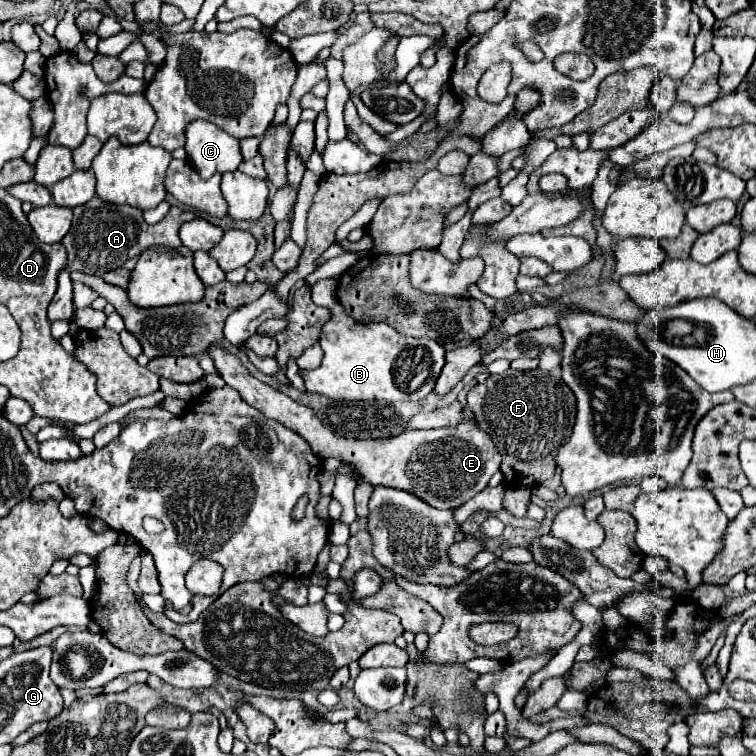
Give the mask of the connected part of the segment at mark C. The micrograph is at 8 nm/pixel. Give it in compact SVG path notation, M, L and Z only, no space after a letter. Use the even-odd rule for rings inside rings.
M189 122L185 126L185 140L189 162L203 178L211 178L215 172L233 172L243 160L239 140L211 122Z

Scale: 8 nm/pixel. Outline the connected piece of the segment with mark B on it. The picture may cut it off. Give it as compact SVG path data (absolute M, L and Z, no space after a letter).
M319 280L311 286L313 302L331 310L329 322L321 330L319 344L325 352L323 362L315 370L301 370L301 378L309 392L331 396L337 400L421 400L425 398L445 364L445 350L431 338L413 338L395 328L379 324L361 324L345 314L336 297L335 280Z

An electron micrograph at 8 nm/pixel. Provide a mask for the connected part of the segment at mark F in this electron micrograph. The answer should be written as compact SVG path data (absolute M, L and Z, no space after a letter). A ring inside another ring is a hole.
M509 368L503 374L491 374L485 384L475 384L467 394L467 406L475 412L477 424L491 434L499 454L503 456L501 474L503 484L507 488L515 486L539 486L555 474L555 454L557 450L569 440L573 424L575 424L575 394L563 382L559 372L545 372L545 370L529 370L519 372Z

